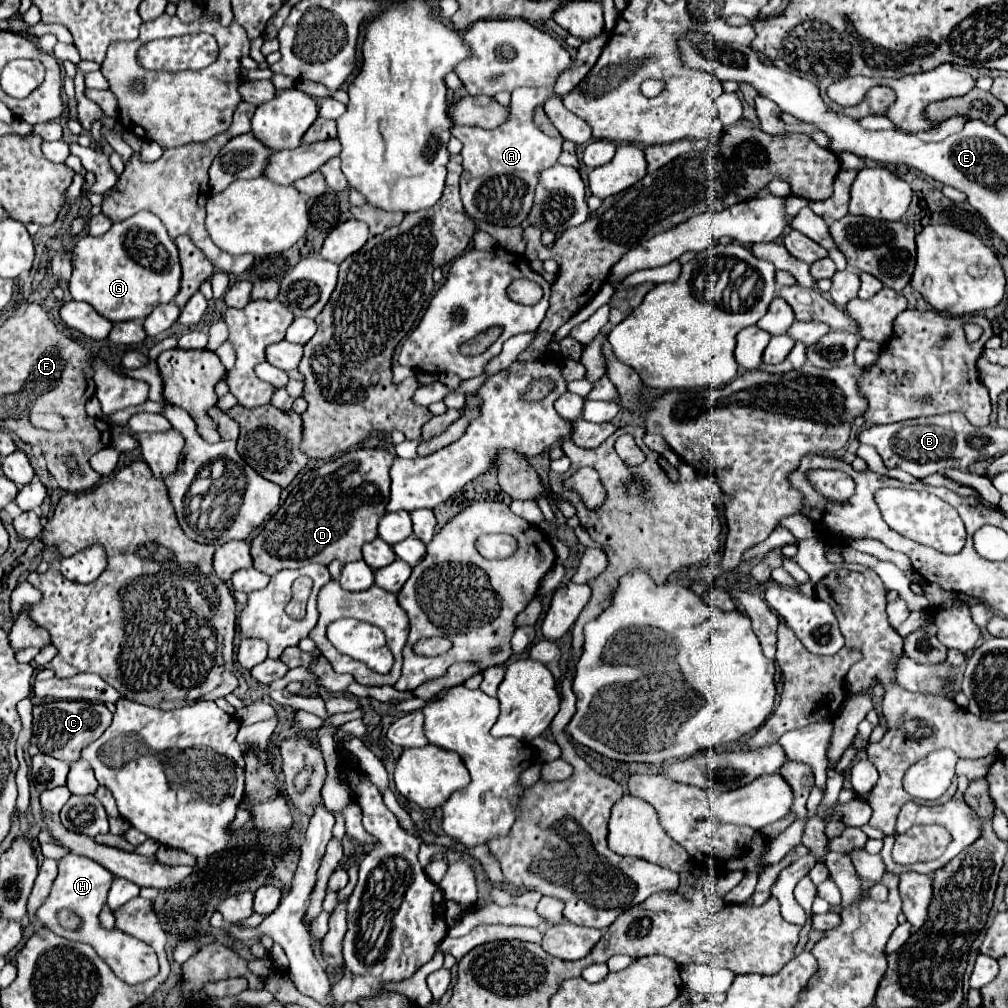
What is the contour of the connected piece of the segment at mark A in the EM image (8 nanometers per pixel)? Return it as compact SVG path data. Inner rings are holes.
M517 88L511 93L510 118L502 126L494 130L478 126L452 128L452 136L464 144L464 172L460 178L464 210L476 222L484 220L496 226L520 226L520 222L528 218L540 172L554 166L562 152L562 138L546 136L532 122L534 106L544 104L552 94L550 88Z

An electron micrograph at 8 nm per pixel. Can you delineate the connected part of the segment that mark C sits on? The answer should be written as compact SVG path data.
M54 700L54 702L44 702L34 706L34 736L32 744L58 760L64 760L68 764L76 762L82 754L82 748L98 740L102 732L110 726L112 722L112 712L104 704L96 702L84 702L84 700Z

